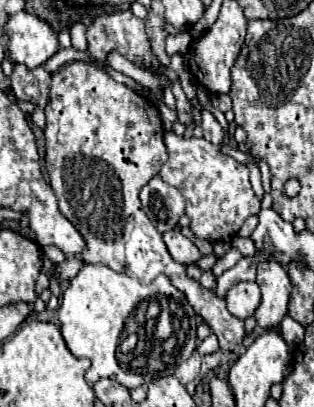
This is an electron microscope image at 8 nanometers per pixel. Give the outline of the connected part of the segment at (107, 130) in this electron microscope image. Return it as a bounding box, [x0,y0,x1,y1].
[46,62,244,352]

